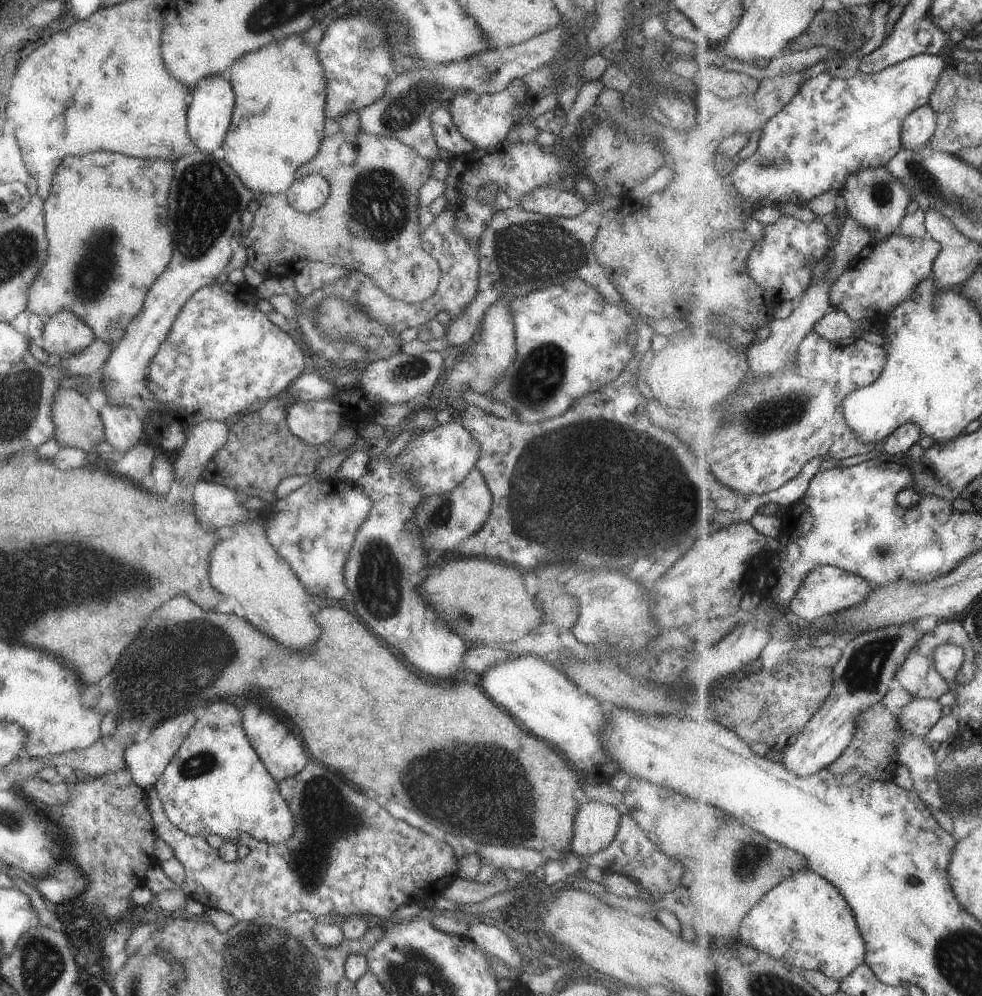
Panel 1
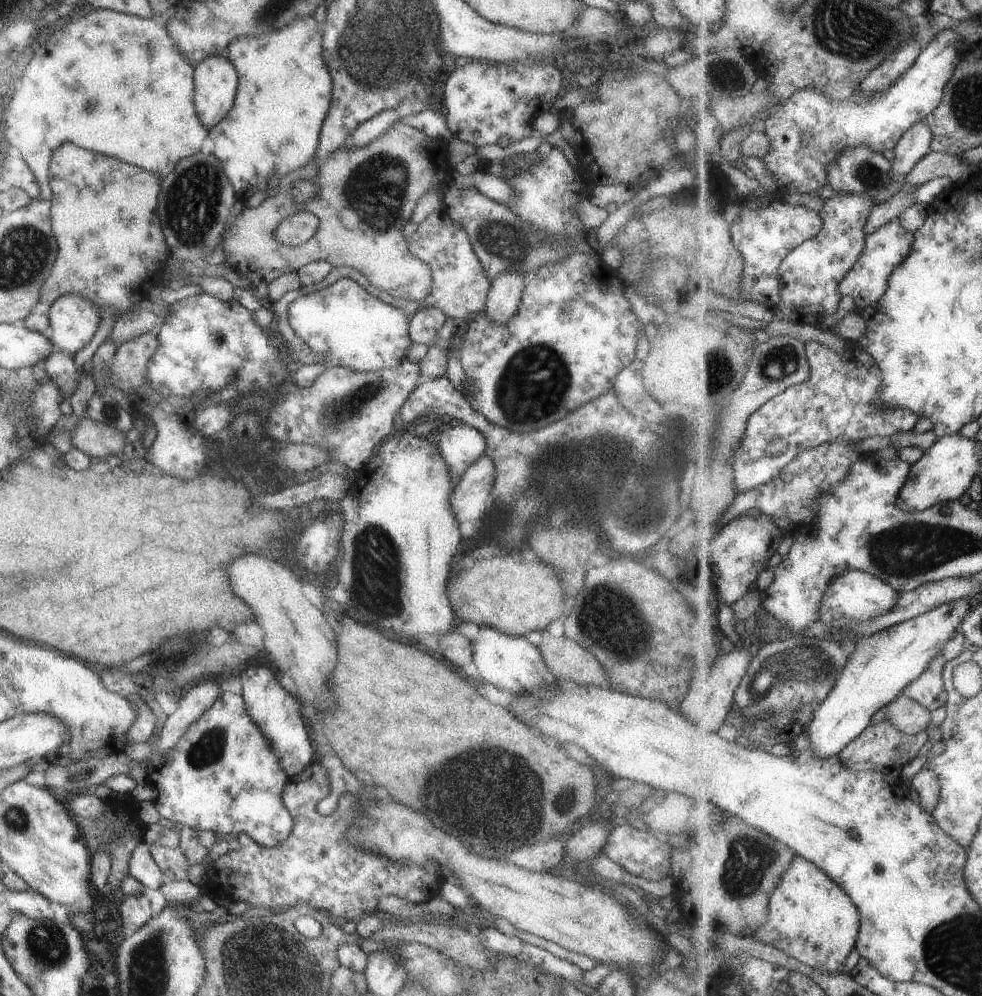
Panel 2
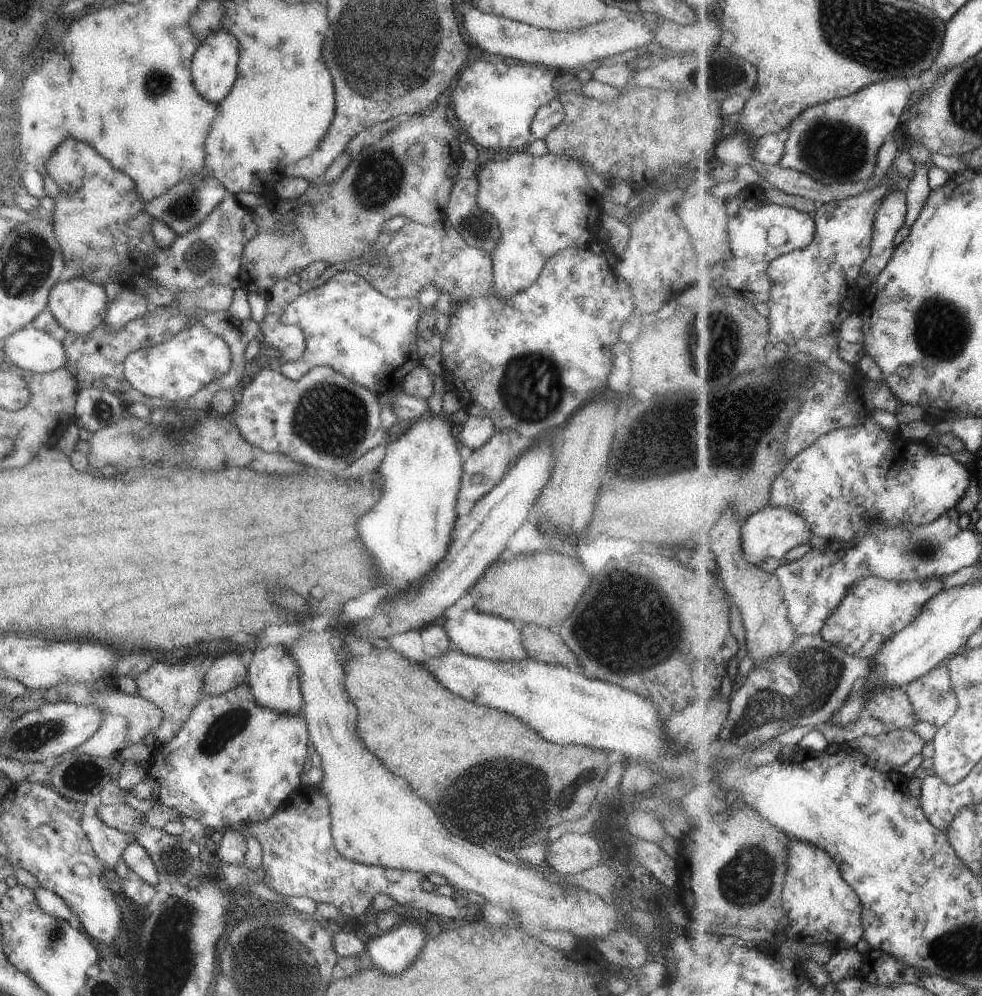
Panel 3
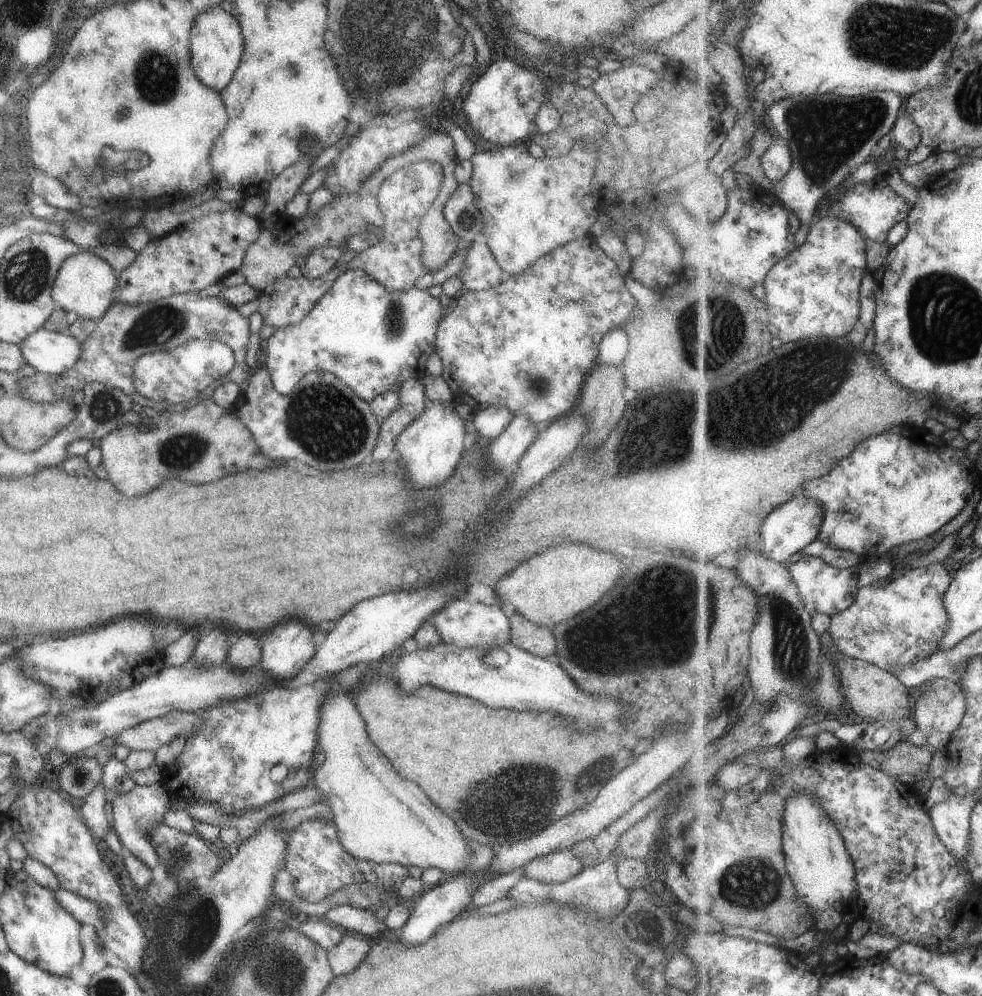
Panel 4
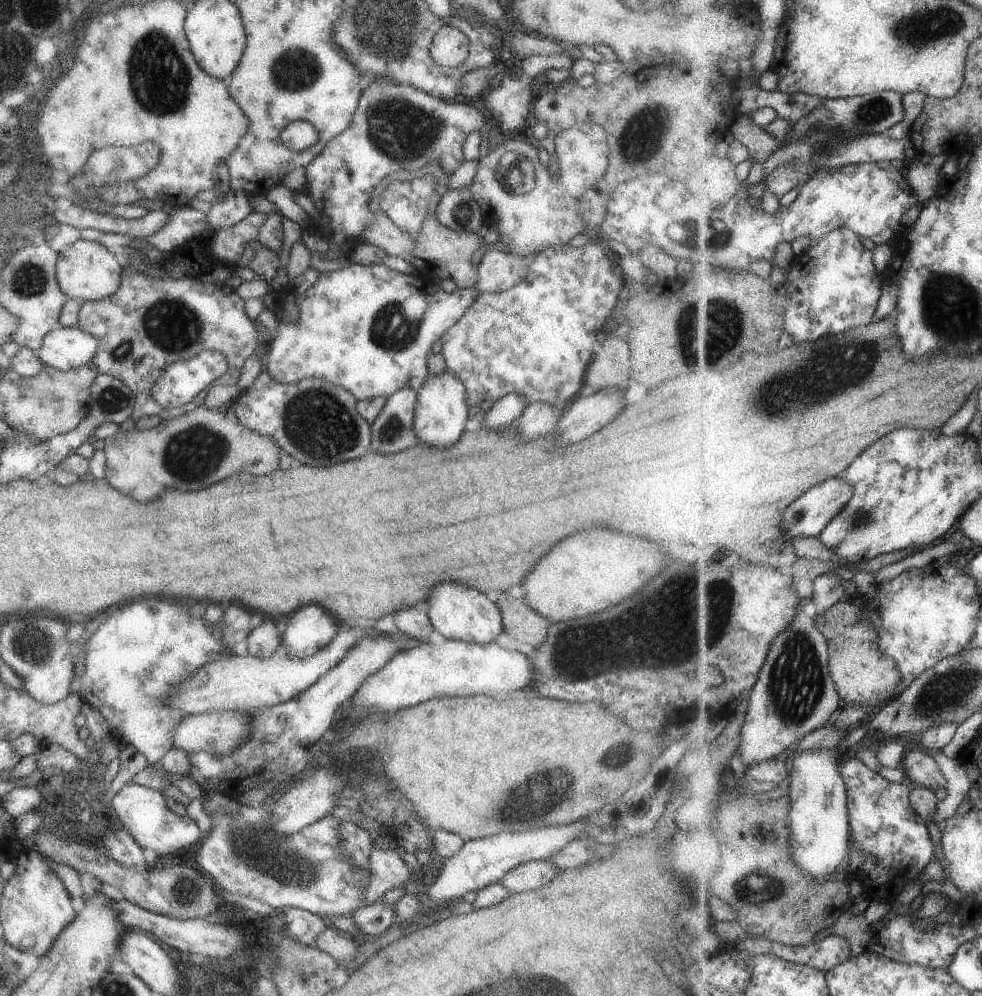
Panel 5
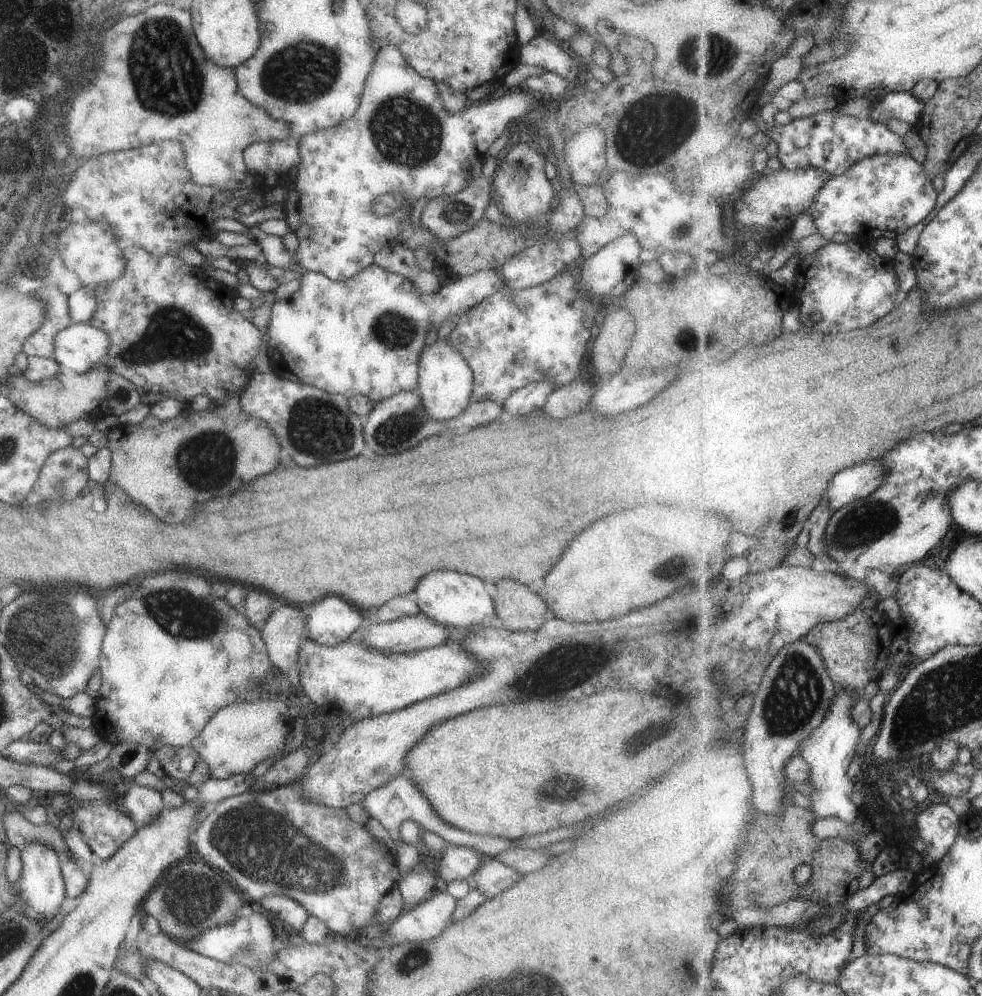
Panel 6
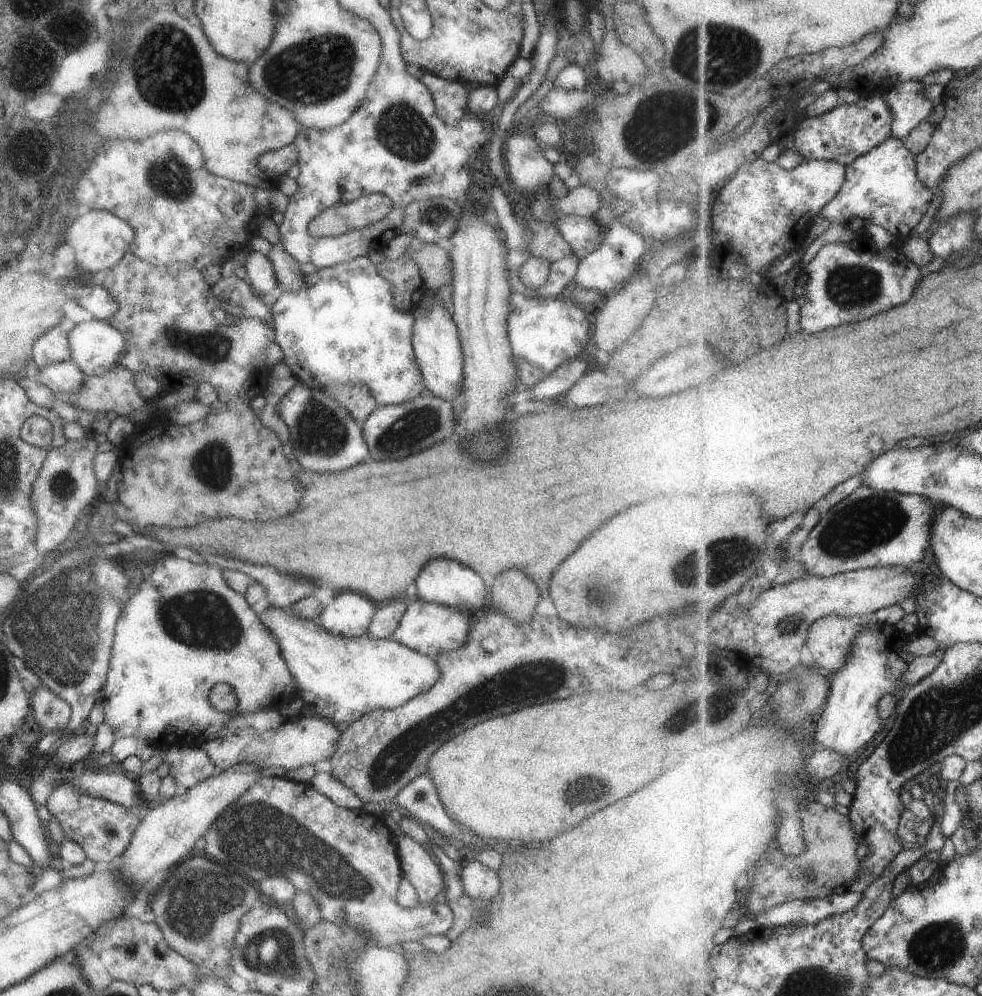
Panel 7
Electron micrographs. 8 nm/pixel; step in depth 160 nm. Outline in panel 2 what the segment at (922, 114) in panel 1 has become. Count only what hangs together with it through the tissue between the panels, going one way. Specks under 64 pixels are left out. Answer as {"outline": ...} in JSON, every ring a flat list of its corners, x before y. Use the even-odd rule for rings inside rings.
{"outline":[[925,123,914,124,894,148,896,159,893,162,897,181,903,179,917,166,917,163,932,151,933,133]]}

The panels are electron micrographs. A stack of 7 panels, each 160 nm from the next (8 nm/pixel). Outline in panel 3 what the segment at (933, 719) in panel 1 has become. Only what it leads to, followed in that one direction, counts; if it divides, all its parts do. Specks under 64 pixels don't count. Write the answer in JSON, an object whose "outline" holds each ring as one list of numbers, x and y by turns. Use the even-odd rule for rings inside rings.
{"outline":[[904,687,885,688,885,690,881,690,871,700,867,700,866,712,875,719,885,722,890,729,911,729,920,720]]}

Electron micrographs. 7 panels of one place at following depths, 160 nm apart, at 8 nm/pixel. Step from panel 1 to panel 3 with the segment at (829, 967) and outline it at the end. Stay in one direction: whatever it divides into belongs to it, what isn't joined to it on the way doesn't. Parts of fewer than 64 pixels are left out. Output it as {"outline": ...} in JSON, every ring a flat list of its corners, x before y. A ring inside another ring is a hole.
{"outline":[[799,838,789,841,787,879,783,890,783,908,787,910,787,918,791,918,785,932,787,939,791,938,809,946,825,944,831,948,833,953,838,953,840,950,853,948,859,940,864,938,862,900,859,899,855,890,843,878,839,864,835,862,835,858,827,850,823,850,823,848,819,848,819,846,811,844,811,842,803,842]]}

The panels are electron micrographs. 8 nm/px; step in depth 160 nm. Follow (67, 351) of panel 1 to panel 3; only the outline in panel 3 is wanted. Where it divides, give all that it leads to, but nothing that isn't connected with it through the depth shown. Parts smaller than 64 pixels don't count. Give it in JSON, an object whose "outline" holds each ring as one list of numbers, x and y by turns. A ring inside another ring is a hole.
{"outline":[[73,277,58,281,48,293,46,311,51,314,54,322,66,333,84,336,95,329,105,317,108,306,103,285,99,285,82,277]]}

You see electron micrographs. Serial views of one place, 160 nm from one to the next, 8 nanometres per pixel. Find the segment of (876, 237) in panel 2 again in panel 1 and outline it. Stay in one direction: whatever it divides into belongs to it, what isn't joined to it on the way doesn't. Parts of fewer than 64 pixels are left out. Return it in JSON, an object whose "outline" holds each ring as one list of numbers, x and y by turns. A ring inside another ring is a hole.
{"outline":[[899,232,884,238,881,242,870,242,860,252,859,259,853,260,851,266,832,284,831,306,837,310,846,310,847,314,856,321,887,315,900,302,913,297,915,290,931,276,941,249,942,244,933,238,904,236]]}

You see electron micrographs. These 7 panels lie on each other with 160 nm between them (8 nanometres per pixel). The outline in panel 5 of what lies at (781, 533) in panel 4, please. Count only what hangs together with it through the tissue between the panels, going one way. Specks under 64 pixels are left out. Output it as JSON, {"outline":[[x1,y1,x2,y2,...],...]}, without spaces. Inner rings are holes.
{"outline":[[834,477,822,485,815,486,803,497,797,498,783,516,782,528,787,538,792,541,794,538,815,538,819,537,823,530,835,519,835,516,847,506,847,502,853,498,853,486,839,477]]}

